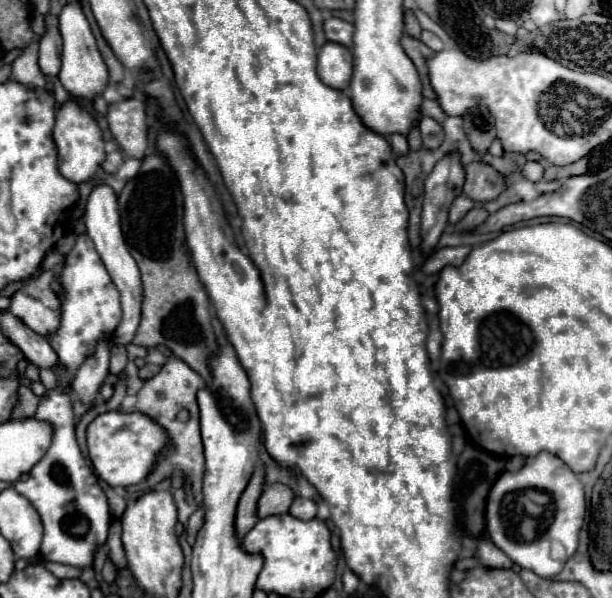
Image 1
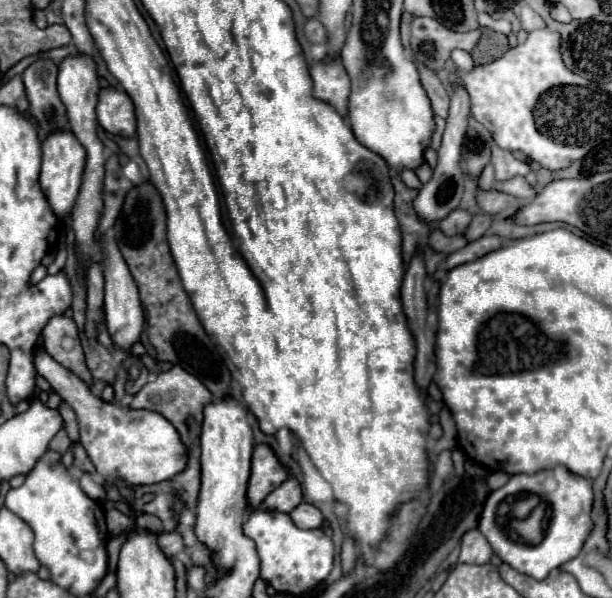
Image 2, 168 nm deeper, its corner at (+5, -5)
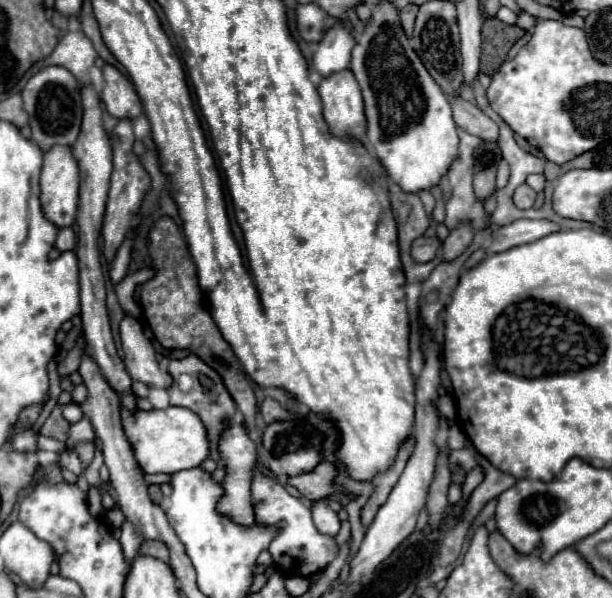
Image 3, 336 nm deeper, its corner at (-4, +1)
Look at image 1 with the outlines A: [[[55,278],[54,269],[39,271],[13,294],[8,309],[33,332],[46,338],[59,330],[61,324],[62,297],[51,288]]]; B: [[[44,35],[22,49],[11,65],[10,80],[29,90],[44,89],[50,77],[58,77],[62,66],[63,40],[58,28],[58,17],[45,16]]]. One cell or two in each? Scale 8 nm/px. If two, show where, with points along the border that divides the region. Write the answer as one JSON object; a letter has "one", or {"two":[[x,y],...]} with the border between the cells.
{"A":"one","B":{"two":[[39,38],[37,47],[38,67],[48,78]]}}

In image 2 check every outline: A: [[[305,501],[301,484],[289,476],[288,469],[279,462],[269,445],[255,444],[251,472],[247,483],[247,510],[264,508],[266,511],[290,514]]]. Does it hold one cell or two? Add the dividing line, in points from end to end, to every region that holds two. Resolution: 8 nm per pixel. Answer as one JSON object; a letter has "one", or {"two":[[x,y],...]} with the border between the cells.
{"A":{"two":[[289,477],[276,486],[263,499],[260,503],[261,507]]}}

